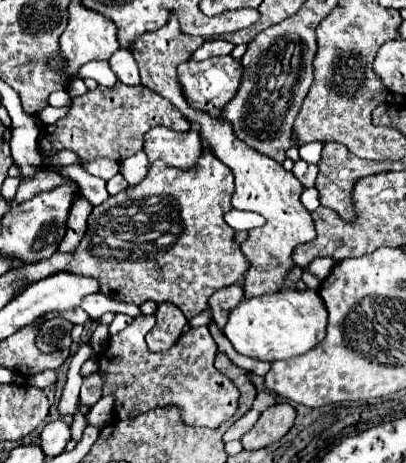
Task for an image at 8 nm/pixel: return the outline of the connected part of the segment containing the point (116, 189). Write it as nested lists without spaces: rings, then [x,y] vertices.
[[[118,173],[118,175],[114,175],[108,183],[106,183],[106,189],[108,189],[108,193],[110,195],[116,195],[116,193],[120,193],[122,189],[126,189],[128,187],[128,183],[124,181],[124,177]]]

